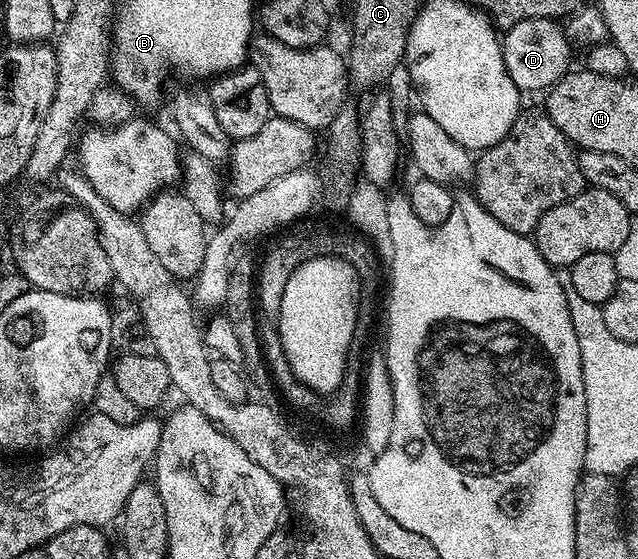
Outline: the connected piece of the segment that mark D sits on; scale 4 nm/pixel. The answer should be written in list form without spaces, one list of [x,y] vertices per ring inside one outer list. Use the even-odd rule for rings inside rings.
[[[526,19],[518,23],[503,34],[502,48],[506,71],[524,95],[551,89],[571,66],[568,64],[572,61],[573,46],[556,19]]]

